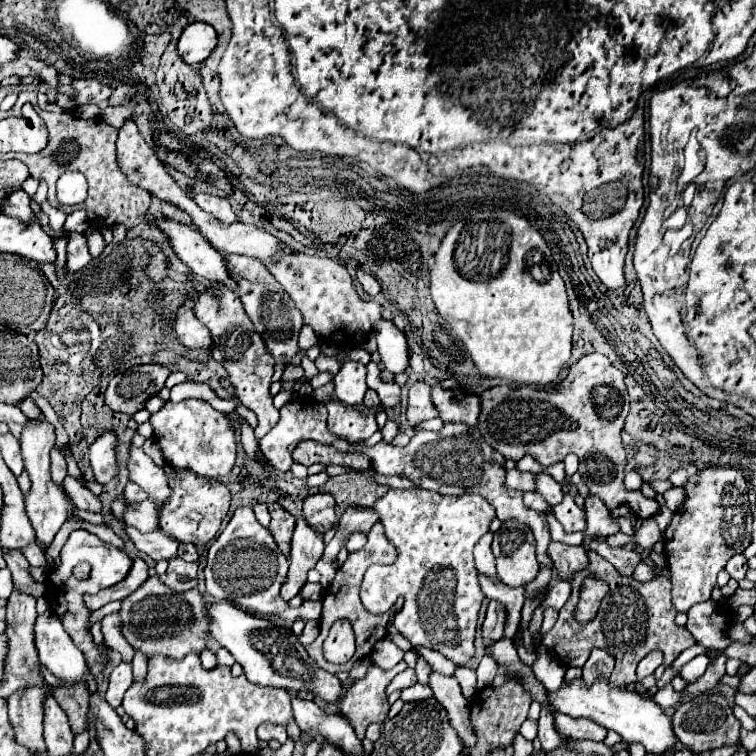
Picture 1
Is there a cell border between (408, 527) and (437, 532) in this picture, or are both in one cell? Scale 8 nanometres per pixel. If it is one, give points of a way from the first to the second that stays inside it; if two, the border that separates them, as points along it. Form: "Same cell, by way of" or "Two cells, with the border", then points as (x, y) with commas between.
Same cell, by way of (412, 534)

